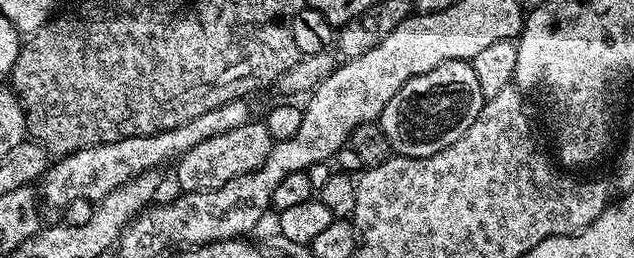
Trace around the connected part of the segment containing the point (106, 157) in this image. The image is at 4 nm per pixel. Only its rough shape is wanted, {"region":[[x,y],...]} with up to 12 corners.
{"region":[[233,100],[156,136],[79,146],[44,176],[54,204],[102,200],[213,135],[244,126]]}

